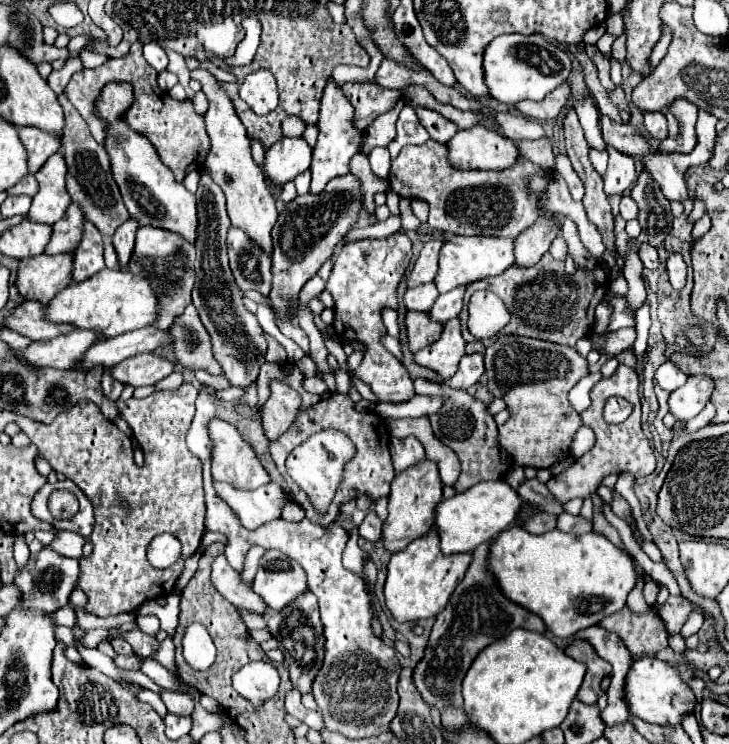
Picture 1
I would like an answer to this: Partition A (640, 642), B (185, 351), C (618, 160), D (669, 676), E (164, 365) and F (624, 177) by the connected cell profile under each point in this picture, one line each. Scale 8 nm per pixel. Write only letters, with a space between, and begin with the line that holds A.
A
B
C F
D
E

